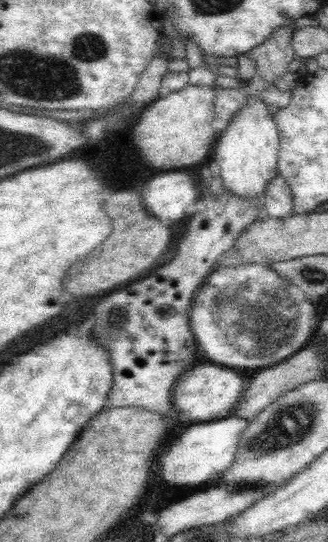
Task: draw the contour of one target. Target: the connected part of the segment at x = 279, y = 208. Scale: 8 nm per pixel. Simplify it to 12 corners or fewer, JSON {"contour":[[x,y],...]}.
{"contour":[[272,179],[264,205],[274,219],[294,213],[294,195],[286,179]]}

